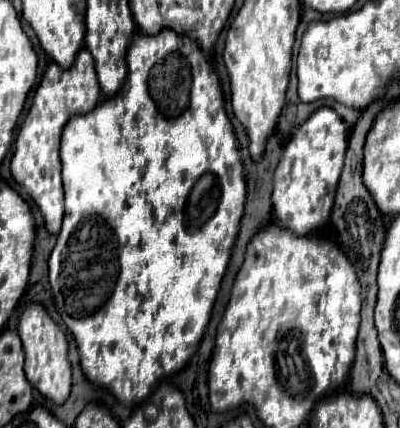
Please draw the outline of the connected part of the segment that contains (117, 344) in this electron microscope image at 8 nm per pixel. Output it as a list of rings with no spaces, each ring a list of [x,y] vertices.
[[[170,29],[160,31],[154,37],[136,35],[128,49],[128,77],[122,91],[116,97],[104,99],[86,115],[76,115],[68,121],[62,133],[62,181],[66,193],[66,213],[62,231],[58,233],[56,247],[50,255],[50,285],[54,295],[54,305],[64,321],[64,325],[74,335],[80,355],[80,367],[88,381],[98,387],[106,387],[122,405],[134,405],[144,401],[152,389],[168,375],[178,373],[188,365],[196,353],[206,325],[210,321],[222,277],[226,273],[234,241],[240,231],[240,219],[246,201],[246,181],[244,167],[236,147],[236,137],[232,123],[224,109],[224,97],[214,69],[204,59],[200,47],[186,35],[178,35]]]

